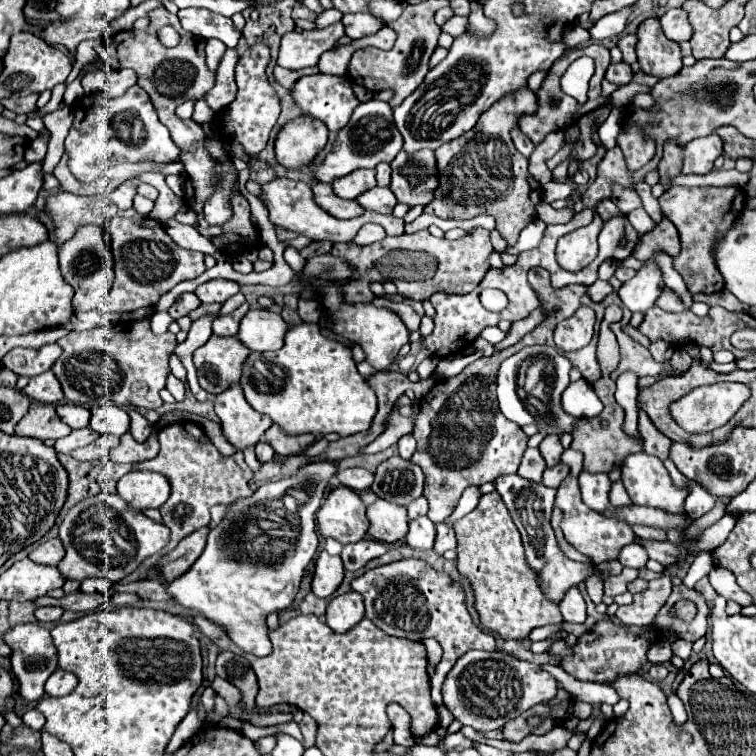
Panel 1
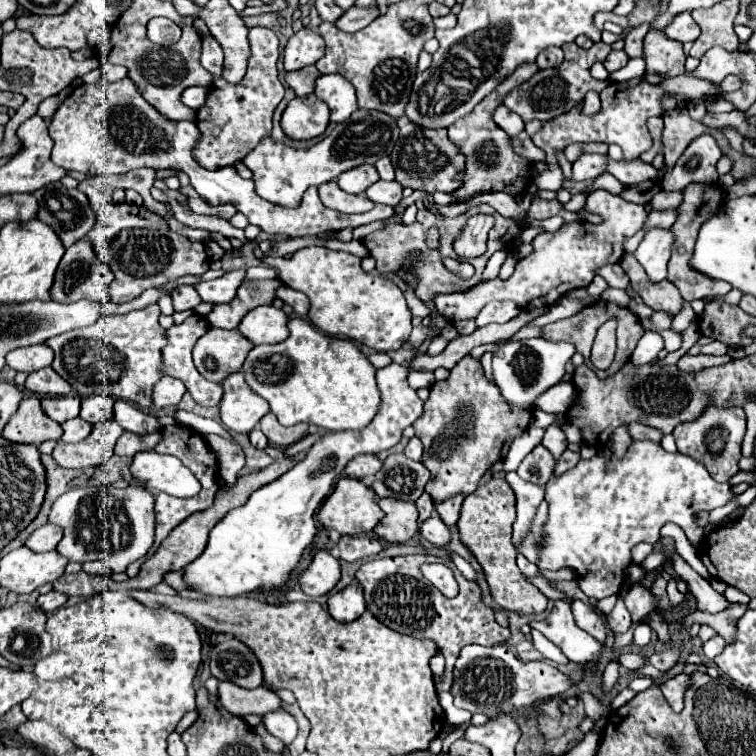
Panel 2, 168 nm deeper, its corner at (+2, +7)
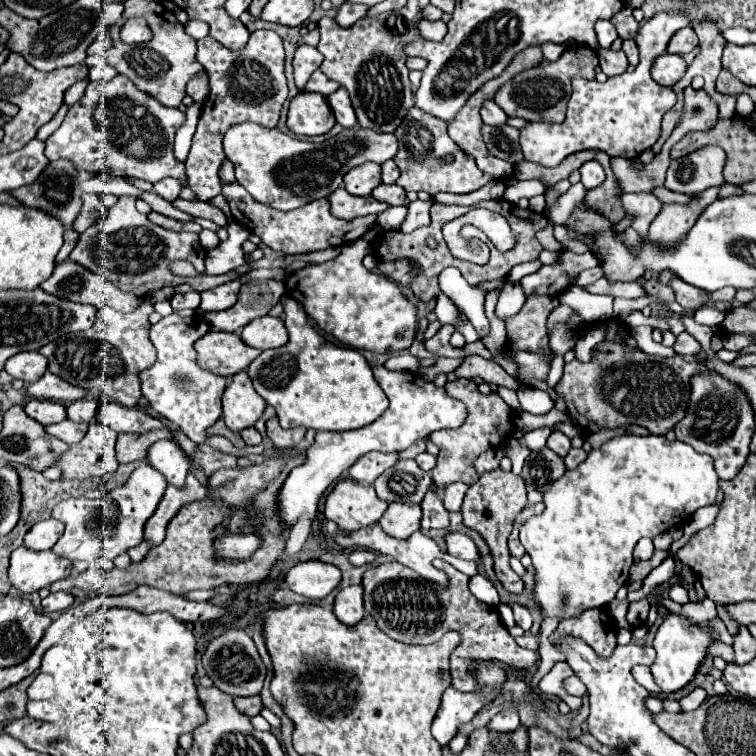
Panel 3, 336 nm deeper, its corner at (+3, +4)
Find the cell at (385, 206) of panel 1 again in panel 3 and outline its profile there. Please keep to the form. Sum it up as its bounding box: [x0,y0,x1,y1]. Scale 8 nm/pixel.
[372,184,408,206]

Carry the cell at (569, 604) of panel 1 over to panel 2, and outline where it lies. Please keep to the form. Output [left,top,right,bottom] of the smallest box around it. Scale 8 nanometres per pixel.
[573,599,605,643]

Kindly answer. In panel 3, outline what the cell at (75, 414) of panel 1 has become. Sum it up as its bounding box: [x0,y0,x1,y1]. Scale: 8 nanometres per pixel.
[24,398,64,426]

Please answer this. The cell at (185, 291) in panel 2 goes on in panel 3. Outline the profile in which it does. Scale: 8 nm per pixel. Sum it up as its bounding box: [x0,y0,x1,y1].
[170,292,200,310]

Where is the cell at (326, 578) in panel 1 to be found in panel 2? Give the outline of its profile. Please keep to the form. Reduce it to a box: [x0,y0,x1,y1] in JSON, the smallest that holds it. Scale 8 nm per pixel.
[299,549,341,597]

